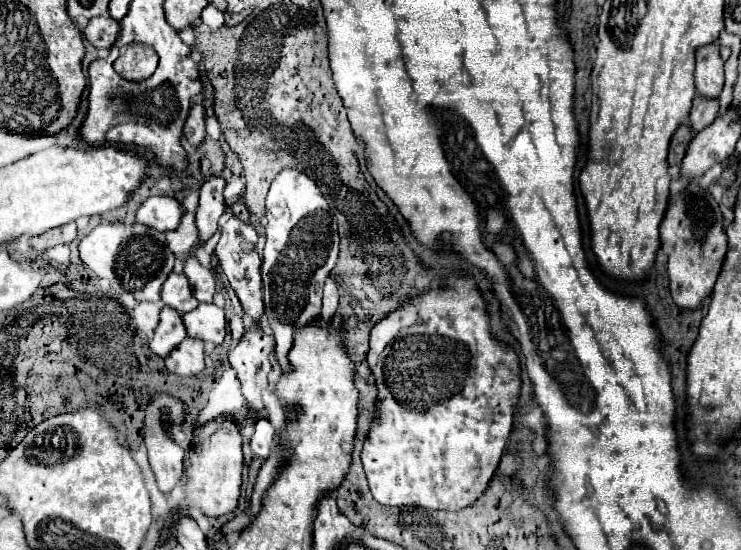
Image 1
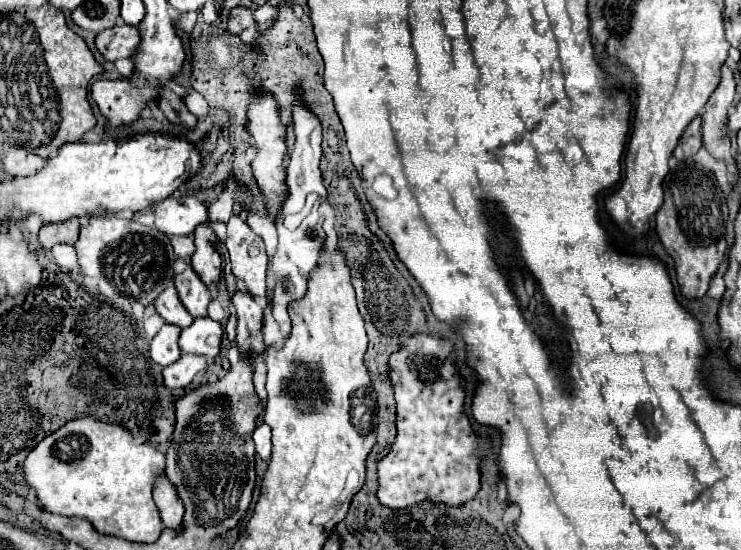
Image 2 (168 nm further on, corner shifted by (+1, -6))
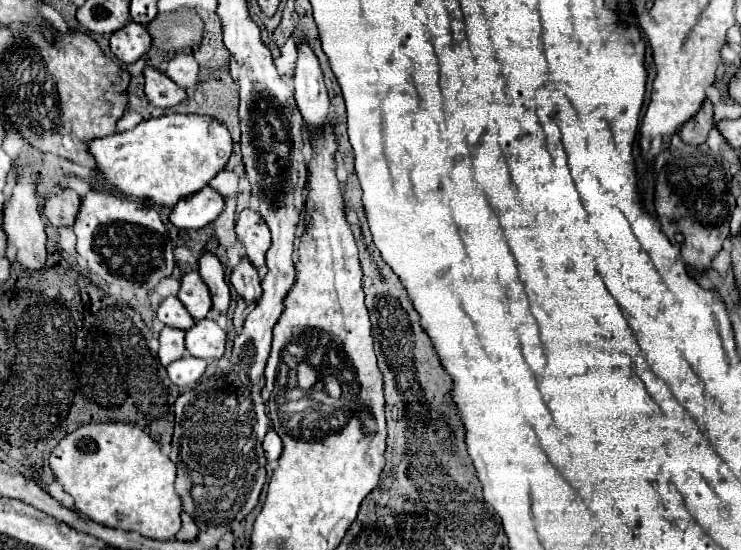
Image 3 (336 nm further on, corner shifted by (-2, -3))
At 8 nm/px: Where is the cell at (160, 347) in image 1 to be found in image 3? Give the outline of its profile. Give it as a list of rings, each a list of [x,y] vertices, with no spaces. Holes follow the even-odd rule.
[[[164,326],[158,340],[160,340],[158,358],[160,358],[160,362],[164,366],[168,366],[174,360],[180,360],[186,354],[186,348],[184,348],[184,330],[176,330],[176,328]]]

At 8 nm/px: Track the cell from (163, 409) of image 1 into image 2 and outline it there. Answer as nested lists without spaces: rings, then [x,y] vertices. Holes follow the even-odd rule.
[[[165,475],[157,481],[153,497],[155,497],[155,505],[161,511],[161,519],[163,519],[165,527],[177,531],[183,521],[183,503],[181,503],[175,487],[169,483],[169,479]]]

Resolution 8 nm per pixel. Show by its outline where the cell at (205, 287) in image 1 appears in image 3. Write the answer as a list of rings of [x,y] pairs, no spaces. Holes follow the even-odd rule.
[[[190,270],[182,276],[182,288],[178,292],[178,298],[182,300],[182,304],[186,306],[186,310],[192,314],[196,322],[206,318],[208,310],[212,308],[208,286],[202,282],[196,270]]]

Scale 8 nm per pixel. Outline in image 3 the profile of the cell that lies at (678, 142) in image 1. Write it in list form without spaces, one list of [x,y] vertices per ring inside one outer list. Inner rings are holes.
[[[706,100],[702,104],[702,108],[698,110],[696,116],[692,116],[688,120],[688,124],[684,124],[680,130],[678,130],[678,136],[682,138],[682,142],[686,144],[694,144],[694,146],[700,146],[706,142],[708,138],[708,132],[714,128],[714,110],[712,110],[712,102]]]

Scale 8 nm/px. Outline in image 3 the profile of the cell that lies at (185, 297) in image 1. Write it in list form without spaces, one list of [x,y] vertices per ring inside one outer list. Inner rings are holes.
[[[176,296],[164,298],[158,306],[156,316],[158,316],[160,322],[164,322],[166,326],[172,326],[172,328],[188,330],[188,328],[194,326],[192,316],[188,316],[188,310],[184,308],[184,304],[180,304],[180,300]]]

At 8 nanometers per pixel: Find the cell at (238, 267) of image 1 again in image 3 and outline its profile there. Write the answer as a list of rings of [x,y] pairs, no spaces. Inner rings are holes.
[[[246,208],[240,212],[234,230],[236,230],[236,238],[244,244],[244,256],[258,270],[264,268],[266,264],[264,256],[266,256],[266,250],[270,248],[270,232],[262,216]]]

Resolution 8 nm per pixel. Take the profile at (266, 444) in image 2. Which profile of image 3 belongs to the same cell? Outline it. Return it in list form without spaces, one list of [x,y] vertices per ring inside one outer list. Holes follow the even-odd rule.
[[[268,430],[268,434],[266,434],[262,446],[264,446],[266,458],[268,458],[270,462],[274,462],[274,460],[280,458],[280,452],[282,452],[282,440],[280,440],[280,436],[278,436],[274,430]]]

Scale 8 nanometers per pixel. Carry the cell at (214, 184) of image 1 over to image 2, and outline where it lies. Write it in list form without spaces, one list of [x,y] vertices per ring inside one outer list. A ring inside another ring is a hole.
[[[207,223],[195,231],[195,247],[191,267],[205,285],[217,285],[221,277],[221,257],[217,253],[217,235]]]

